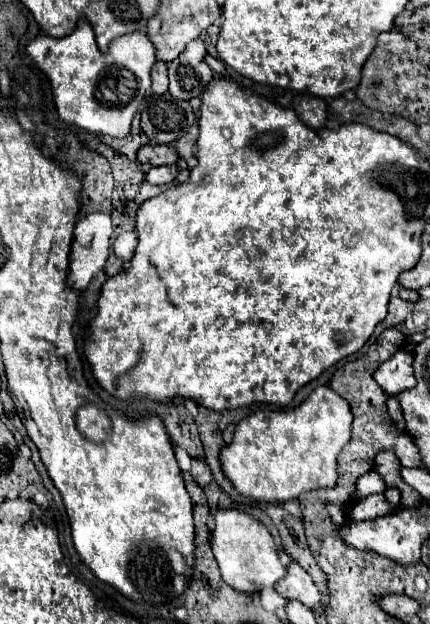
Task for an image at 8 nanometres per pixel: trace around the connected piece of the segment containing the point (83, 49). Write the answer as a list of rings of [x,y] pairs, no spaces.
[[[79,20],[77,30],[65,38],[37,36],[25,48],[33,64],[47,76],[55,96],[57,116],[67,126],[77,126],[93,136],[123,138],[131,130],[131,120],[139,112],[143,98],[151,88],[151,66],[155,48],[147,34],[133,32],[115,38],[109,52],[101,54],[89,22]]]

